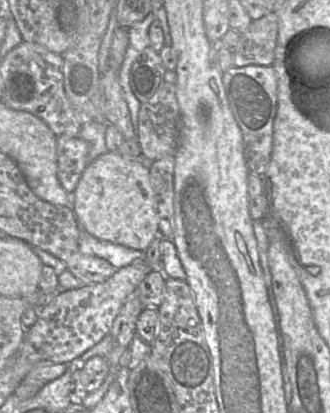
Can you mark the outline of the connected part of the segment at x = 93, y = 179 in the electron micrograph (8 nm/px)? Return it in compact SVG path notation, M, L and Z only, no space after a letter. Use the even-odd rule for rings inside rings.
M108 151L86 166L71 197L81 229L100 240L146 251L158 235L159 216L149 162Z

